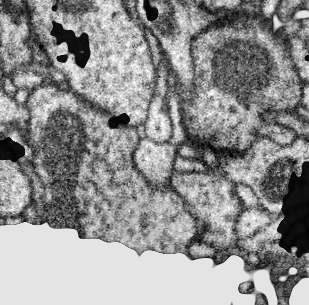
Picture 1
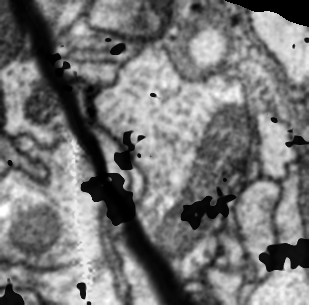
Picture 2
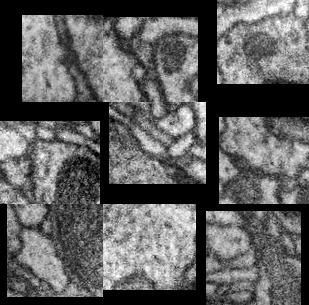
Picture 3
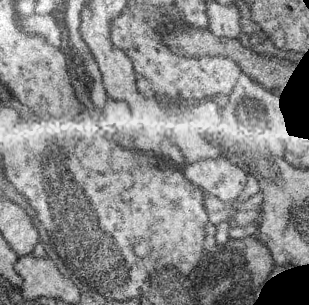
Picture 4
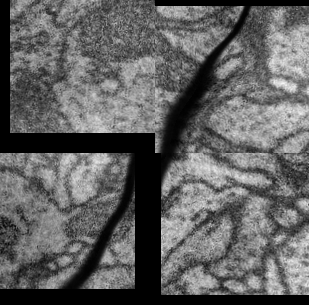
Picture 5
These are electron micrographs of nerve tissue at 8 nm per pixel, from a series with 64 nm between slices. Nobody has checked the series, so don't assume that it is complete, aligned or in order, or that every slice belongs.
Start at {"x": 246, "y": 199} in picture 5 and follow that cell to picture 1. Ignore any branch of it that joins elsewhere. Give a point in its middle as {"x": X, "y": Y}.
{"x": 243, "y": 67}

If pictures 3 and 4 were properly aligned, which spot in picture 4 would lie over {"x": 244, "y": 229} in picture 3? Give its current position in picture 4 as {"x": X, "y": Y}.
{"x": 239, "y": 157}

